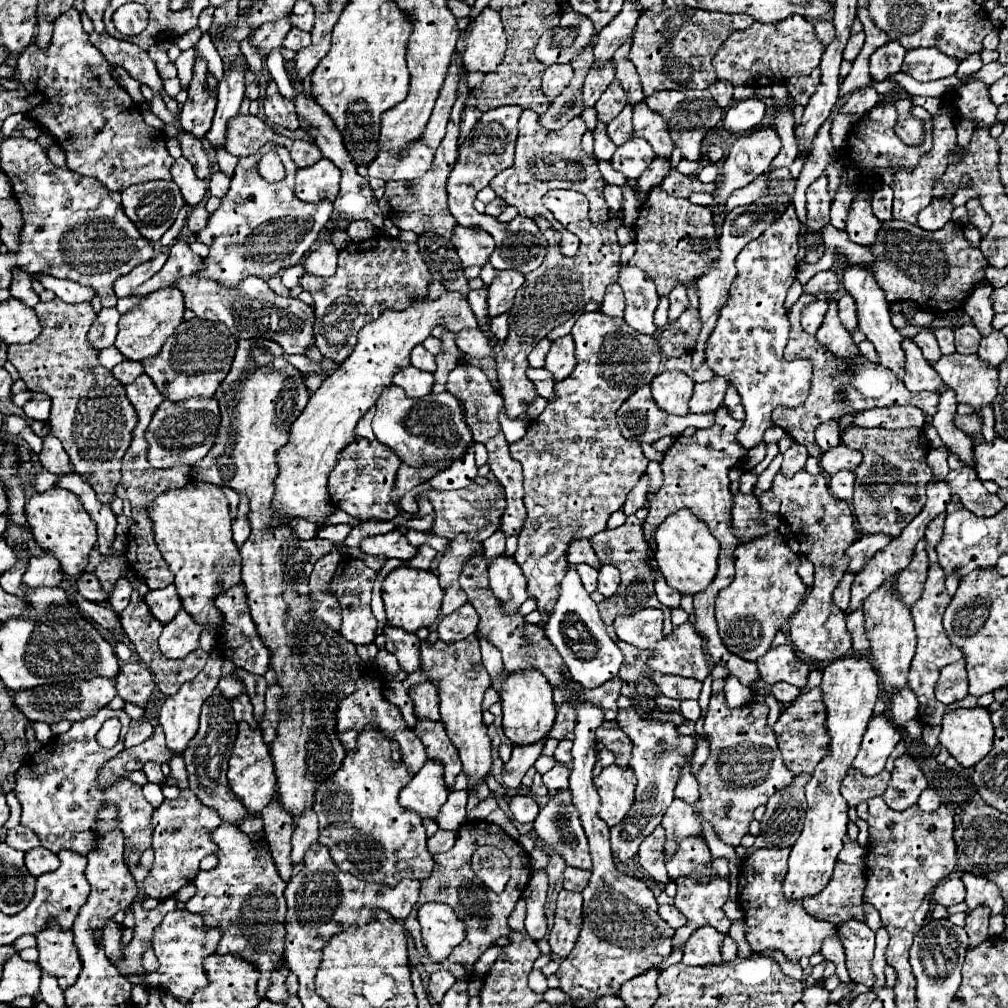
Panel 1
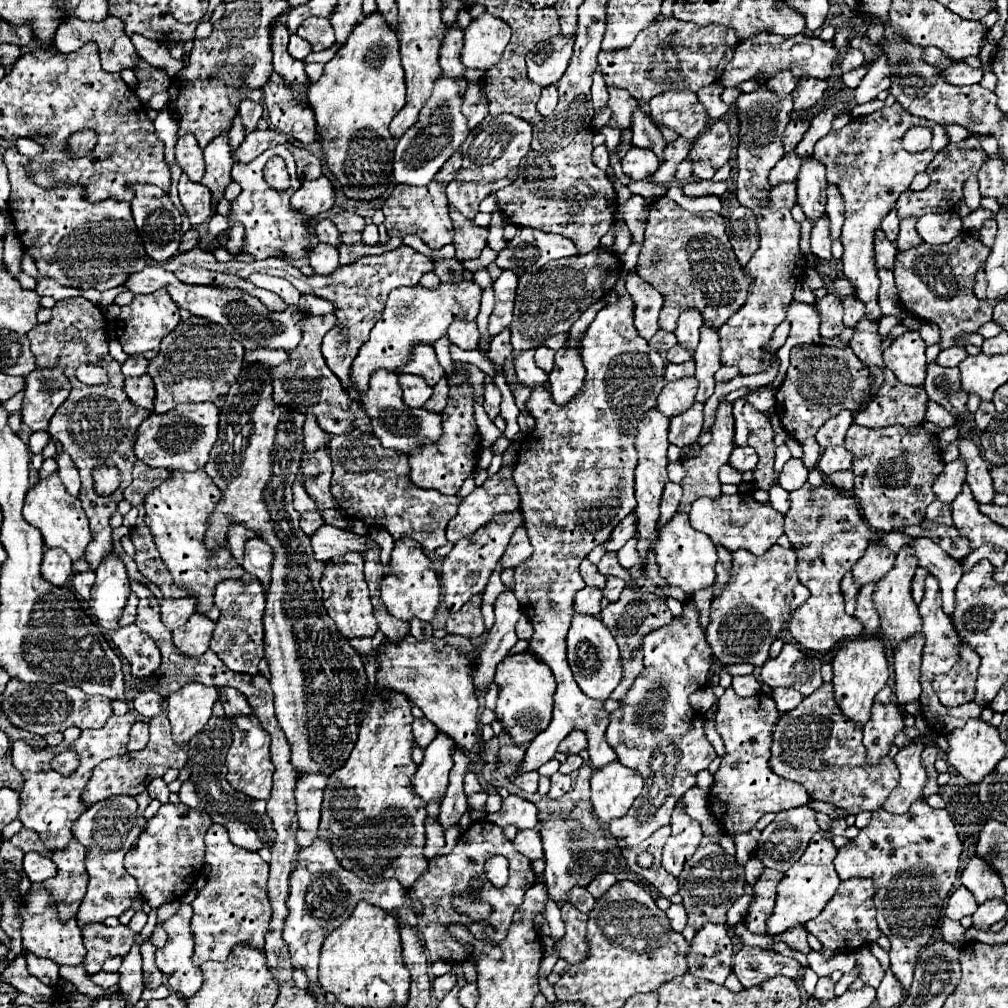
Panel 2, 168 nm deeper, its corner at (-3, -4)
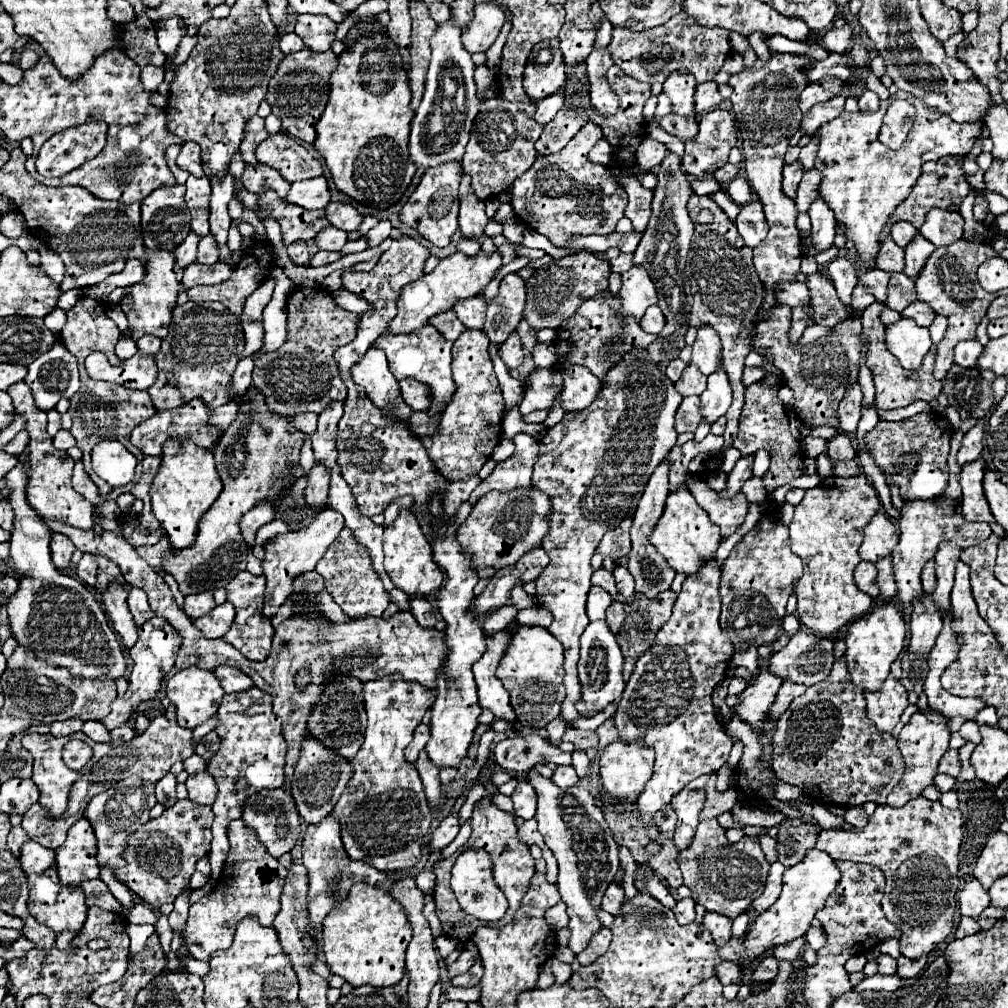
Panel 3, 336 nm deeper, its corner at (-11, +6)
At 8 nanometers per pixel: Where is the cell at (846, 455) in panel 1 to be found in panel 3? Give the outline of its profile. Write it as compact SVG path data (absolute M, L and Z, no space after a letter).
M836 434L830 442L828 442L828 456L832 462L840 462L840 460L848 460L848 458L856 458L856 450L852 446L852 438L850 436L842 436Z

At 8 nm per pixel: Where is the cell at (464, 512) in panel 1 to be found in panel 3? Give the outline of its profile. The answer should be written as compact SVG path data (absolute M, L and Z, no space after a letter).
M520 432L514 436L514 454L500 462L494 472L484 478L478 488L472 492L472 496L468 498L468 502L474 506L482 496L486 496L488 492L496 490L496 492L510 492L516 488L530 488L530 476L532 476L532 466L538 458L538 440Z

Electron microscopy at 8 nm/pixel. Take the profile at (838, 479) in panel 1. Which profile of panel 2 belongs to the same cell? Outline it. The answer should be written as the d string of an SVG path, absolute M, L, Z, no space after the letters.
M848 470L848 472L834 472L832 476L830 476L830 482L834 484L834 486L838 486L838 490L842 490L842 492L852 492L852 486L854 486L854 474Z

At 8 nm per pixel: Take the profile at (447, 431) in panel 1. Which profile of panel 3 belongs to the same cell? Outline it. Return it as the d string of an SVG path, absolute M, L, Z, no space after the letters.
M370 348L362 356L362 360L354 366L352 376L356 384L364 386L370 402L378 410L382 410L388 420L410 422L410 416L414 410L404 402L398 388L398 380L390 372L386 354L382 350Z

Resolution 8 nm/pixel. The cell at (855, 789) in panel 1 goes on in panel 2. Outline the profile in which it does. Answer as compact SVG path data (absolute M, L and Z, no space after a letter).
M822 684L794 710L782 714L772 732L770 770L802 784L812 800L830 802L850 814L862 810L874 812L882 808L890 792L898 786L898 768L890 756L882 758L878 766L870 766L870 762L866 762L866 748L862 746L862 730L850 726L840 712L834 702L832 684Z

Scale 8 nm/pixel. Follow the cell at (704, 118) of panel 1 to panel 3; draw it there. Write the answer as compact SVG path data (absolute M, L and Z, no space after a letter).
M686 70L672 72L672 76L666 78L664 82L664 94L672 102L672 112L684 118L696 118L694 92L696 92L696 80Z

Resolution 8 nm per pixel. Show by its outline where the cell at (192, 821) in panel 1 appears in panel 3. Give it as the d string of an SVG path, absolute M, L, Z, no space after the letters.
M178 800L174 806L166 808L162 816L144 824L134 836L130 836L126 846L126 868L118 872L126 886L138 894L150 908L158 910L162 904L172 902L190 884L194 866L210 850L214 812L210 806L196 804L192 800Z

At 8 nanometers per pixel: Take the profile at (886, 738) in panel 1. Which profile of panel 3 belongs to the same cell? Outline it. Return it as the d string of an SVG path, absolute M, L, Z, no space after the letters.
M888 676L878 692L870 694L864 692L864 696L866 696L866 712L870 720L876 724L878 732L892 732L908 706L906 688L892 676Z

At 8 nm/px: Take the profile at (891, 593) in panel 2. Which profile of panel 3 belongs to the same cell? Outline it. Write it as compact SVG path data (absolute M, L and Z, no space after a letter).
M940 498L928 500L928 502L906 502L902 508L902 518L900 518L900 542L896 544L892 552L892 566L894 566L894 580L898 588L898 602L900 606L912 606L916 600L920 600L924 594L922 584L920 584L920 572L924 564L934 558L940 542L954 542L960 548L966 546L976 546L990 538L992 530L988 524L978 524L978 522L966 522L960 512L960 504L954 508L940 508Z

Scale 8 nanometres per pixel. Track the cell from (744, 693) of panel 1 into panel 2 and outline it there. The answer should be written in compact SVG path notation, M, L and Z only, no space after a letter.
M734 676L732 678L732 688L740 696L754 696L760 692L760 684L754 676Z

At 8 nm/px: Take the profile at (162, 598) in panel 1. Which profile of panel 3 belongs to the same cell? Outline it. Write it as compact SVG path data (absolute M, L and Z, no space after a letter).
M198 592L198 594L190 594L190 596L186 596L182 610L194 620L194 618L204 616L206 612L210 612L214 606L216 606L216 604L214 604L214 596L212 596L212 592Z

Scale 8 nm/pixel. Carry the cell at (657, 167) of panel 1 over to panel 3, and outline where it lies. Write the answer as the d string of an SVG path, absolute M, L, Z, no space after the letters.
M668 114L662 120L658 120L658 124L672 136L678 136L682 142L692 140L698 134L698 122L696 120L684 120L678 114Z

